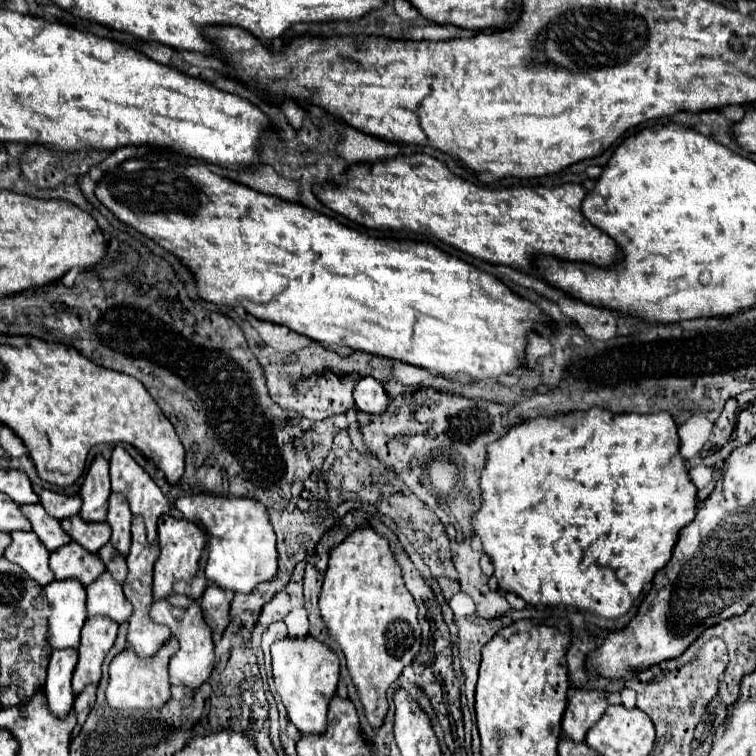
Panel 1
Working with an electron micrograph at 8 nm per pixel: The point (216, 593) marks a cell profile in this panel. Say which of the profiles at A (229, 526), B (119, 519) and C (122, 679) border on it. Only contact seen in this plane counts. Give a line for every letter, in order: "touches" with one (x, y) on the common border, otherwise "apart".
A: touches (219, 586)
B: apart
C: apart

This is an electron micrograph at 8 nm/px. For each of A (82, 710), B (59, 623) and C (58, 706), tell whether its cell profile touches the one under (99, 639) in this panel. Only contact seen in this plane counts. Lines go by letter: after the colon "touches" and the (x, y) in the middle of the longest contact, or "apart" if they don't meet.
A: touches (85, 687)
B: touches (80, 632)
C: touches (73, 671)

